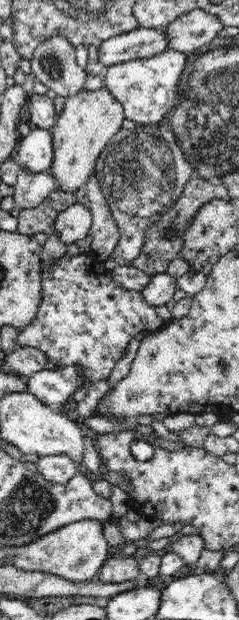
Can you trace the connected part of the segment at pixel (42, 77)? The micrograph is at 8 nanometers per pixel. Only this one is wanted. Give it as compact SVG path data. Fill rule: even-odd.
M61 37L46 41L30 61L35 81L60 97L76 96L84 90L86 75L76 62L76 50Z

